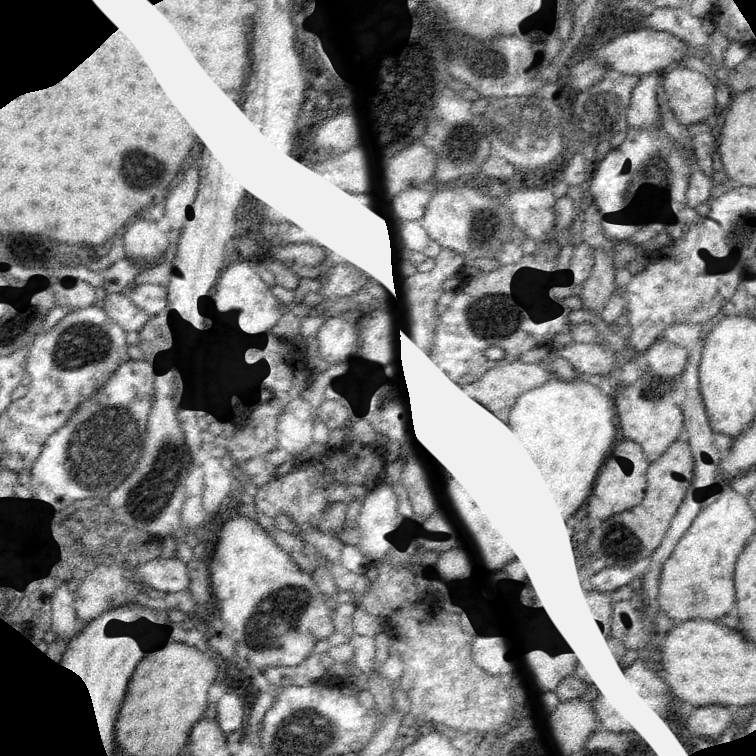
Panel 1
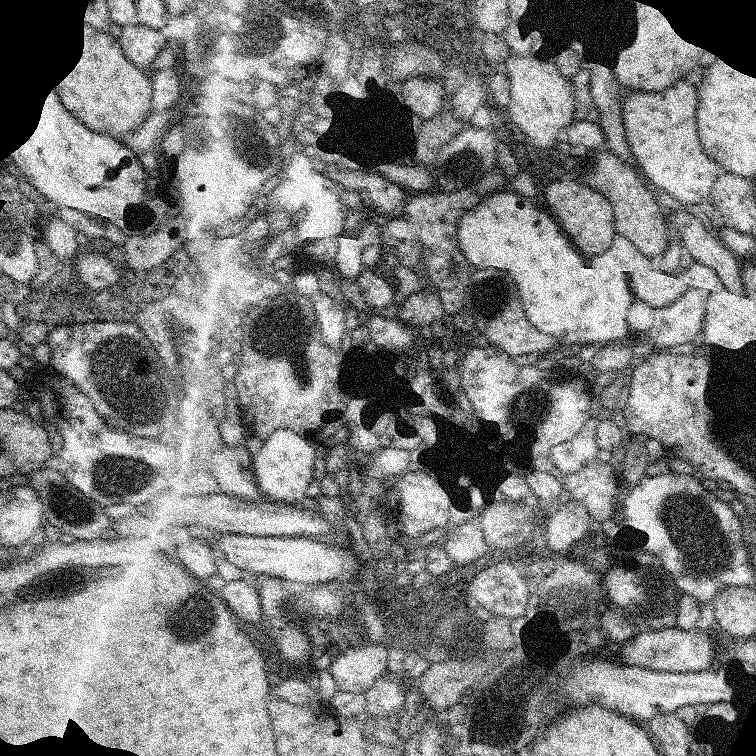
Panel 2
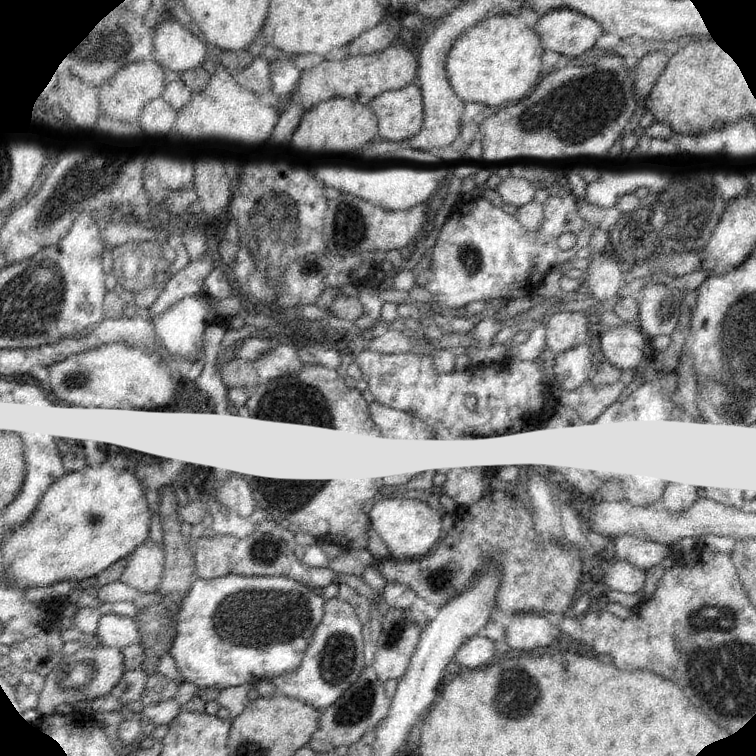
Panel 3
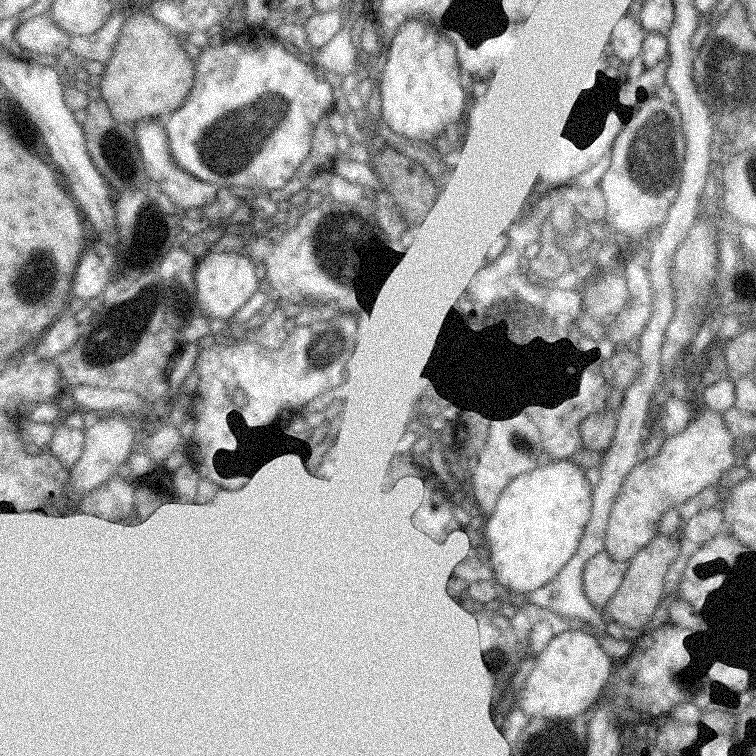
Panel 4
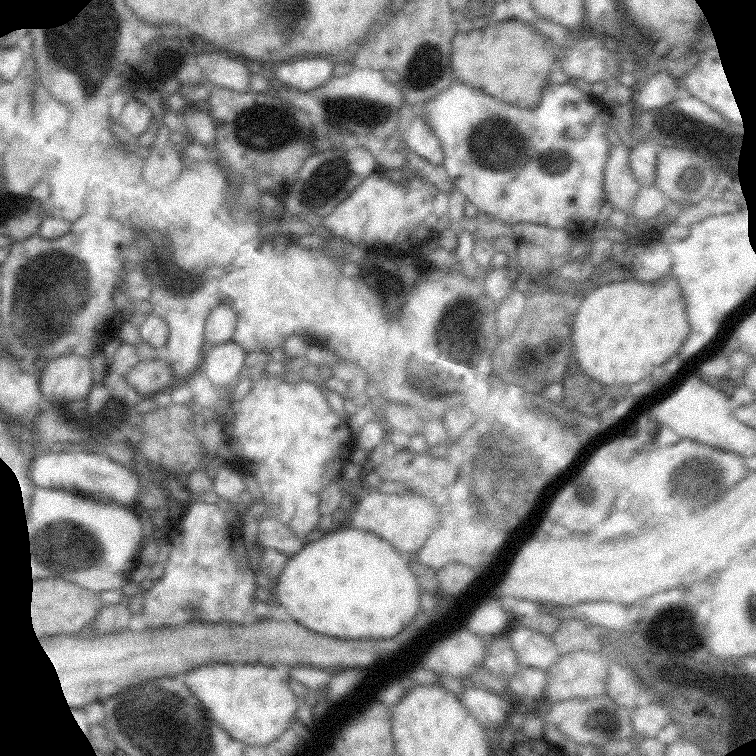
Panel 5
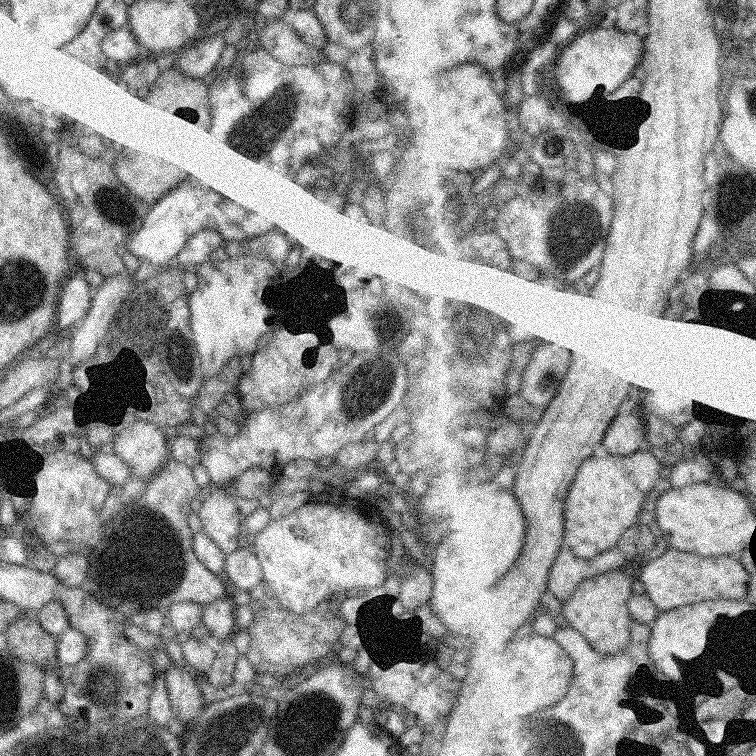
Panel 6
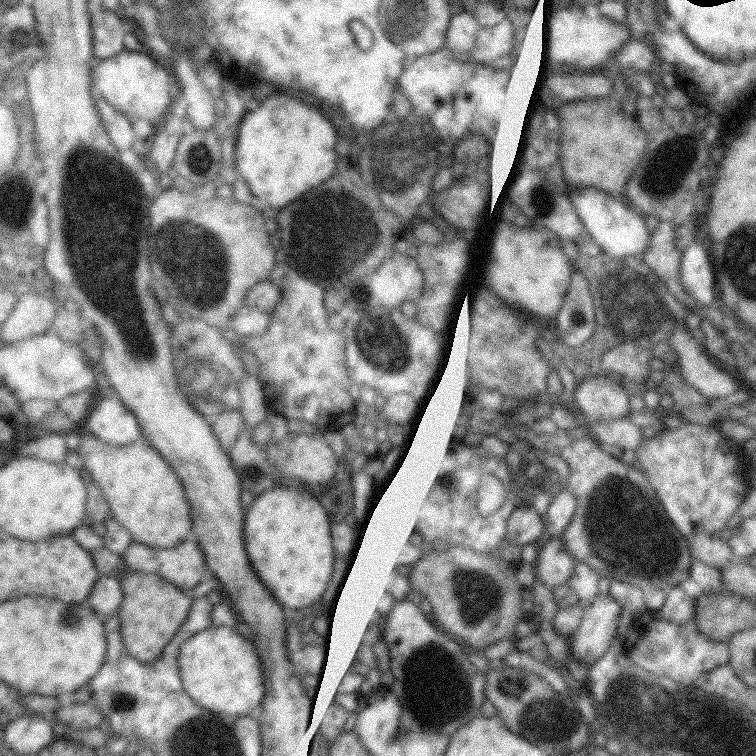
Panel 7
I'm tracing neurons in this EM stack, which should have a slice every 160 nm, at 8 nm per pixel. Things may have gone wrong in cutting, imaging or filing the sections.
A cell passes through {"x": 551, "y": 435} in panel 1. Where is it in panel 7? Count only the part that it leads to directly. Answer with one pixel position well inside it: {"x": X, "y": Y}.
{"x": 289, "y": 537}

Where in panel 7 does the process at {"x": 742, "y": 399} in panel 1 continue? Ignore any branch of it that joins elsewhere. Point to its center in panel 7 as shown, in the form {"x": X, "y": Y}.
{"x": 221, "y": 673}

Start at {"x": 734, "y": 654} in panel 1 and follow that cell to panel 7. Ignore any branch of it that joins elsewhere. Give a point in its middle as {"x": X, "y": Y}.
{"x": 30, "y": 500}

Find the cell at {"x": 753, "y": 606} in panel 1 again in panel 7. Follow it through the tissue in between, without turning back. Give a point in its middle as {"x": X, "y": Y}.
{"x": 39, "y": 646}

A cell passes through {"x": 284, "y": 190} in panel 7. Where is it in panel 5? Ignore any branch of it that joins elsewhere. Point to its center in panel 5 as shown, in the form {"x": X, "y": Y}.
{"x": 621, "y": 330}

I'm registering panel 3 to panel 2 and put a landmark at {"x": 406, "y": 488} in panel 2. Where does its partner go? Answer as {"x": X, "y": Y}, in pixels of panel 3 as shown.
{"x": 490, "y": 392}

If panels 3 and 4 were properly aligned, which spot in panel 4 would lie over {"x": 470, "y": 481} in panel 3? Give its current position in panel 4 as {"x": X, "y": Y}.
{"x": 212, "y": 367}

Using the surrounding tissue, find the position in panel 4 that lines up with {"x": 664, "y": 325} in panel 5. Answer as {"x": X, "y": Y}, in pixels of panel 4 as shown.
{"x": 429, "y": 73}

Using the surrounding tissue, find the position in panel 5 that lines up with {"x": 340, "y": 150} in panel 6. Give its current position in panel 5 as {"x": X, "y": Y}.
{"x": 542, "y": 231}

